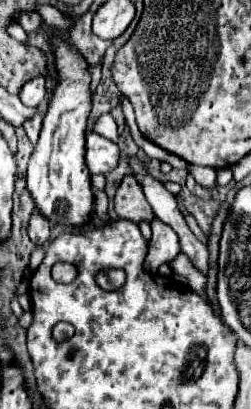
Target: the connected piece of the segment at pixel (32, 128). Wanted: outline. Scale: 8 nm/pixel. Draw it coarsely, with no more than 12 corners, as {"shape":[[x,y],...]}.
{"shape":[[34,115],[22,127],[32,143],[38,141],[42,115]]}

